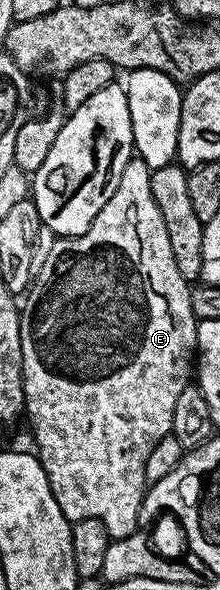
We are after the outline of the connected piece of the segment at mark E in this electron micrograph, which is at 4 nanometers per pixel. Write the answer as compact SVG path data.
M135 156L130 160L127 168L123 168L123 176L119 176L119 188L115 188L115 192L111 192L111 200L107 200L107 204L99 208L99 216L95 216L91 228L87 228L87 232L79 236L56 239L51 253L43 263L43 268L33 276L19 310L23 352L21 377L25 389L24 417L29 418L33 438L37 441L35 453L41 459L43 472L47 472L51 492L65 519L71 524L79 520L103 520L103 528L107 528L110 539L138 533L137 521L147 489L147 456L151 456L151 448L155 448L155 444L159 444L159 440L163 440L163 436L171 432L171 416L175 413L175 404L183 388L190 385L197 353L199 320L191 308L193 291L190 282L184 278L175 264L175 252L171 248L171 236L167 236L167 224L163 224L163 216L159 212L159 204L155 204L155 196L151 196L152 175L153 171L142 158Z

